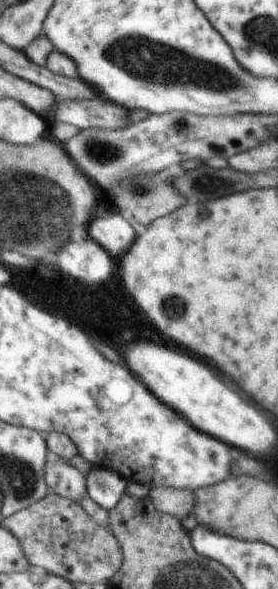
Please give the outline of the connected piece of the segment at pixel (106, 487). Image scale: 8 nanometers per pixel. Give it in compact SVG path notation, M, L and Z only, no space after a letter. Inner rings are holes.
M93 468L87 474L89 496L108 512L123 501L127 487L128 482L117 475L115 471L109 471L109 469Z

